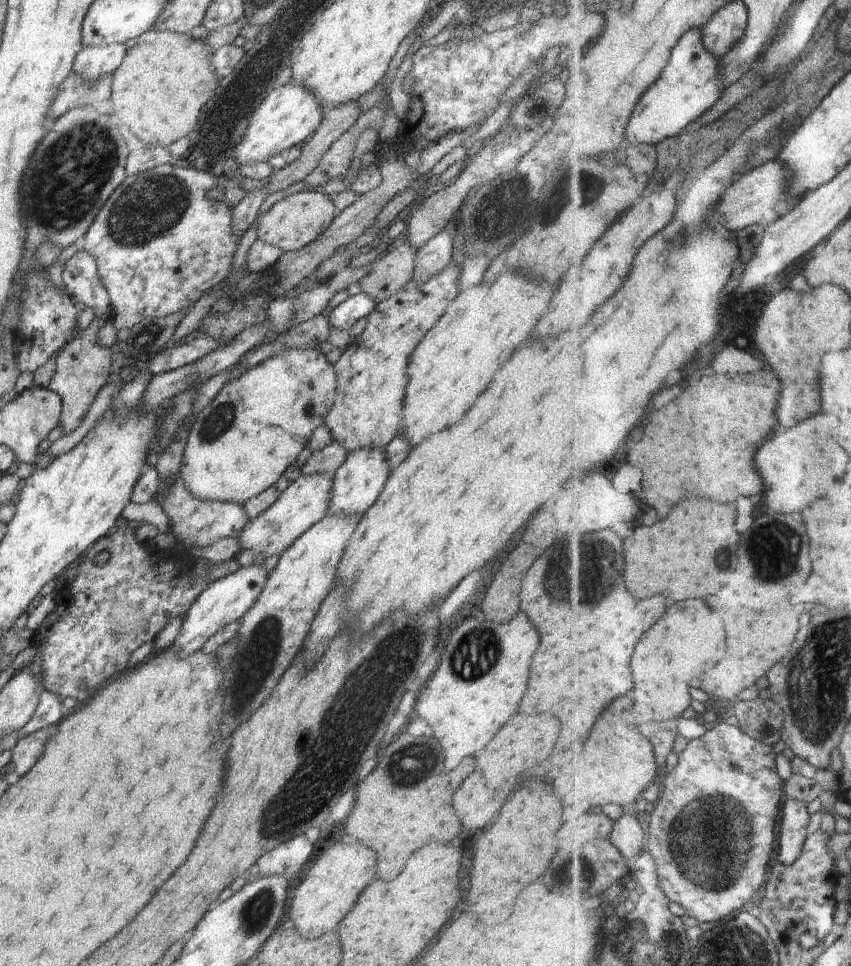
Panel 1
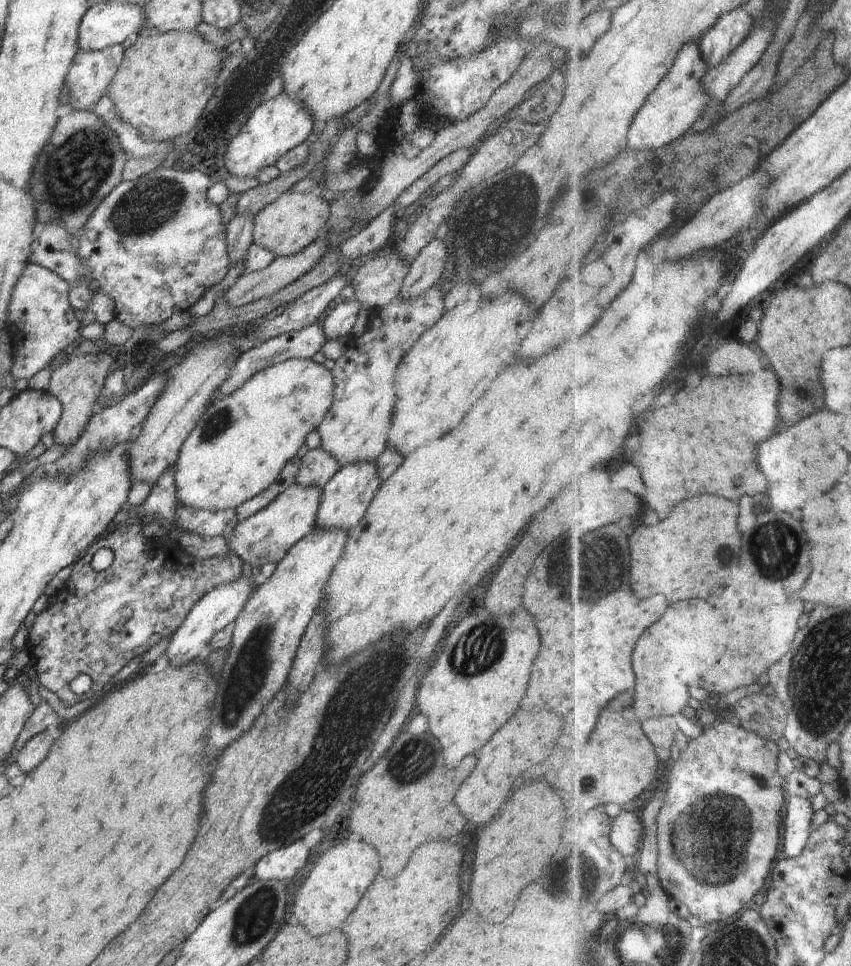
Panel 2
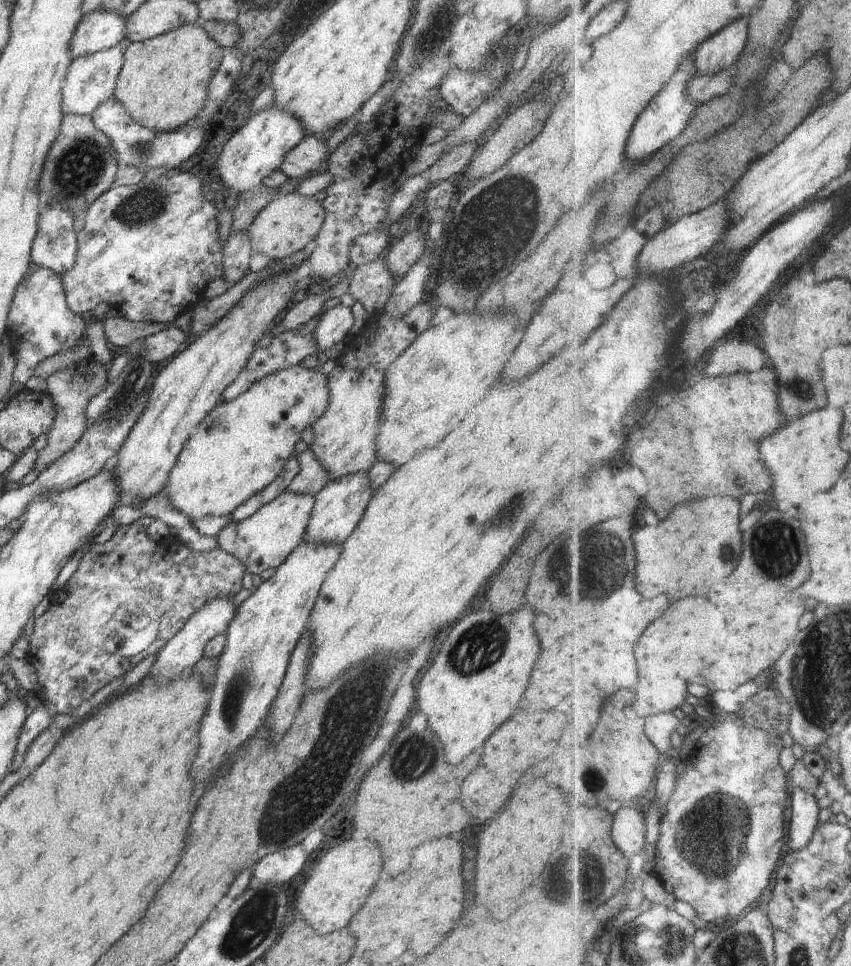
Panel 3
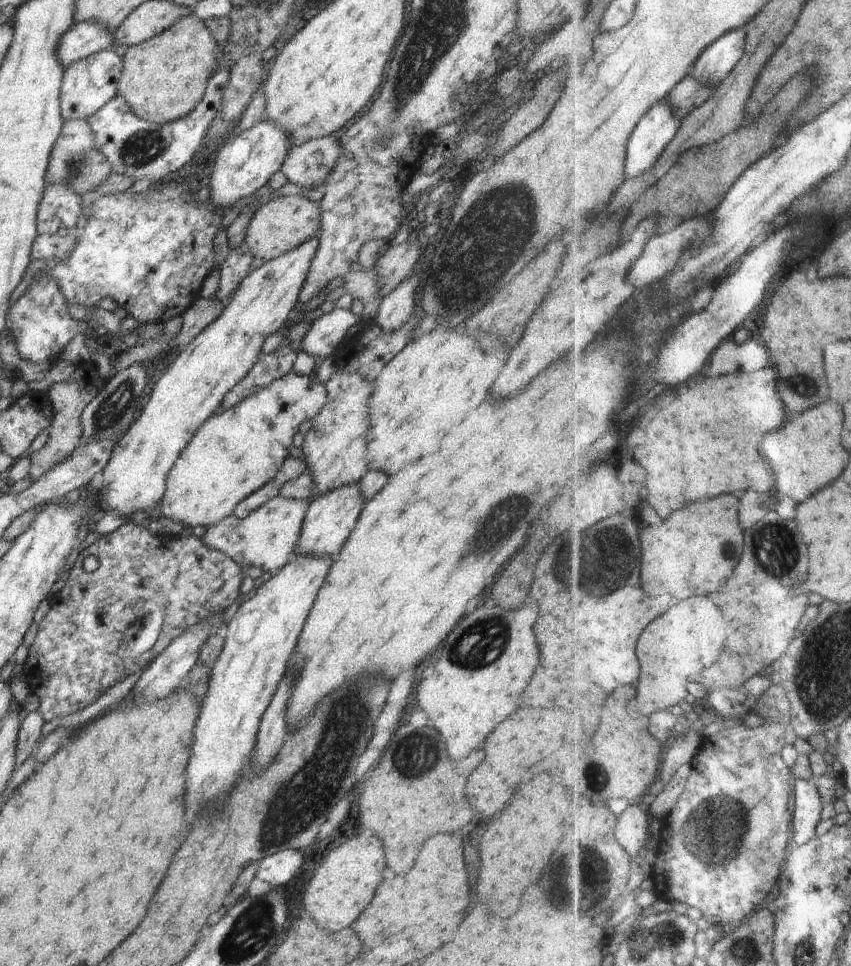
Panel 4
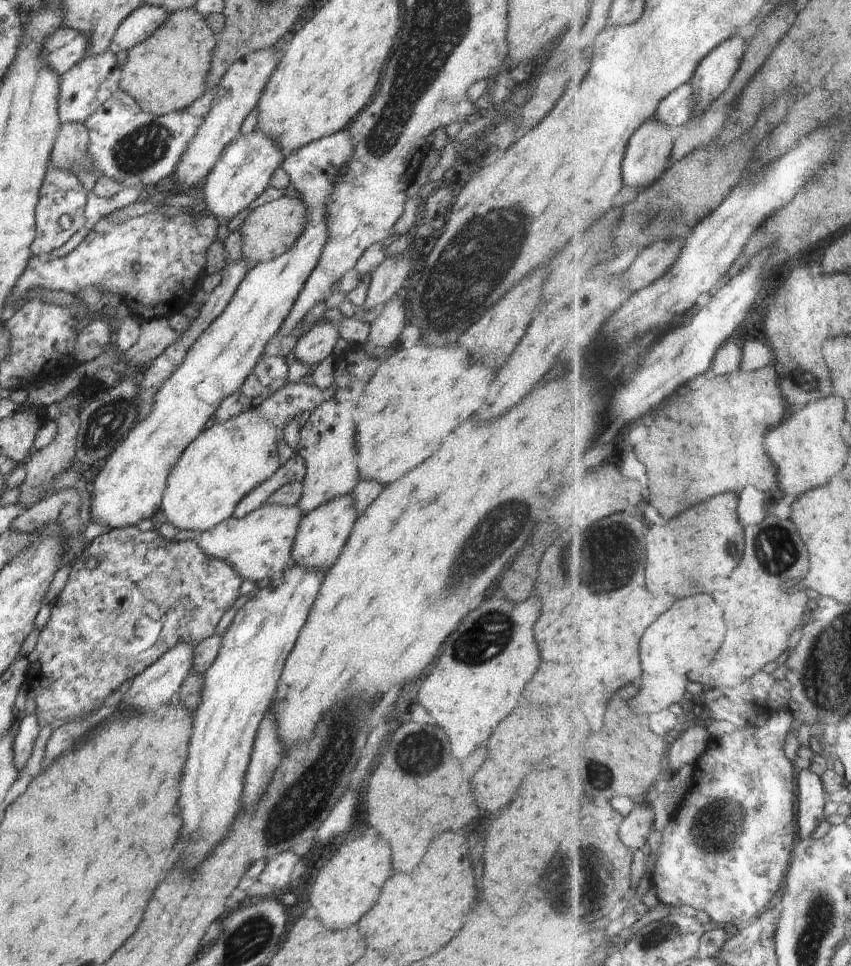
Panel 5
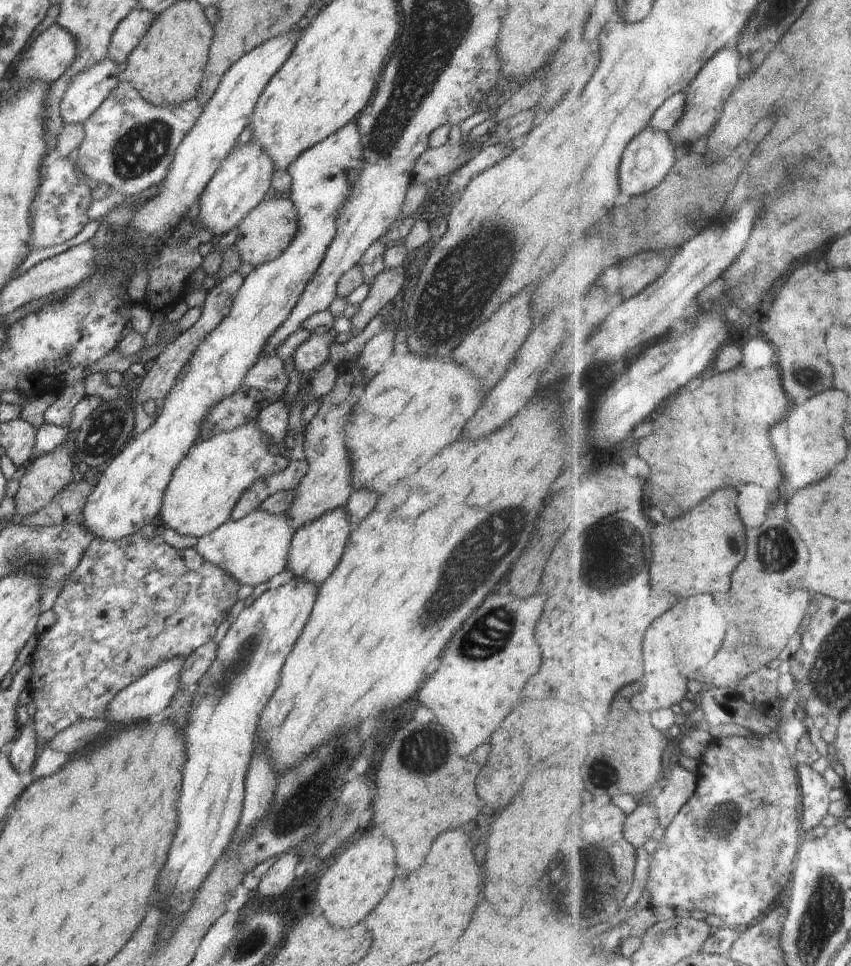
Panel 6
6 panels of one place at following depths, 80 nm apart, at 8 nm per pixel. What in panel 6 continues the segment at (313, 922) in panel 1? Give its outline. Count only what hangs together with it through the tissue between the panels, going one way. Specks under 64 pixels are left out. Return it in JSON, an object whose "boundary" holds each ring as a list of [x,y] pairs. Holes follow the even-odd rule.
{"boundary":[[[364,836],[358,842],[354,842],[352,846],[348,846],[347,843],[345,850],[334,856],[332,866],[329,866],[318,882],[314,900],[315,907],[337,929],[354,926],[354,924],[362,922],[374,910],[374,906],[386,896],[394,876],[396,876],[396,852],[394,852],[392,840],[388,836],[380,836],[380,838],[378,836]]]}

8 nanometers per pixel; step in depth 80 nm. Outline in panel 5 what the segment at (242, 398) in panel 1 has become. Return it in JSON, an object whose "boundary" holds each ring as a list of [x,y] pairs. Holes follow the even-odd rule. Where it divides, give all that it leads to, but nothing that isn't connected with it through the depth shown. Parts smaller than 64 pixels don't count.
{"boundary":[[[301,381],[293,384],[286,383],[257,407],[241,412],[226,422],[211,423],[196,440],[190,443],[190,446],[176,461],[173,469],[170,470],[160,505],[167,522],[180,530],[192,530],[200,534],[232,517],[240,499],[280,468],[280,454],[278,454],[276,442],[283,435],[287,422],[291,418],[297,418],[304,411],[312,412],[325,400],[332,398],[332,387],[328,390],[320,390],[317,386],[310,386]]]}

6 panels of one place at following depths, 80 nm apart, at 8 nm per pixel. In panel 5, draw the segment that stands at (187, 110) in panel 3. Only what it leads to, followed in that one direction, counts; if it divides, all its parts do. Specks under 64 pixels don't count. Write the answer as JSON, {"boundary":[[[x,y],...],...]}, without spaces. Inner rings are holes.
{"boundary":[[[195,6],[172,11],[148,38],[128,51],[119,88],[152,114],[182,110],[205,93],[205,78],[217,41],[205,16]]]}

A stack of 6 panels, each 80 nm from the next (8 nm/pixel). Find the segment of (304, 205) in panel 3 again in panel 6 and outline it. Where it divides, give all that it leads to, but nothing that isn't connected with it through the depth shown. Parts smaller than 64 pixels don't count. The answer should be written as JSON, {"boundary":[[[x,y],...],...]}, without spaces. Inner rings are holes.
{"boundary":[[[286,195],[262,199],[238,224],[237,239],[234,246],[239,252],[241,262],[259,267],[276,260],[292,242],[298,230],[298,211]]]}

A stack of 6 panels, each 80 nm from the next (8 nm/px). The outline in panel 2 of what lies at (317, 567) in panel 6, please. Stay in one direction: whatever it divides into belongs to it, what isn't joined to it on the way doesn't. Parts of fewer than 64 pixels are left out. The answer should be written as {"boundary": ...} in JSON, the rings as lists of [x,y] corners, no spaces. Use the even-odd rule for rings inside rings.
{"boundary":[[[360,461],[344,465],[324,485],[314,528],[347,532],[348,529],[355,527],[357,522],[364,518],[368,505],[372,502],[381,482],[374,461]]]}

